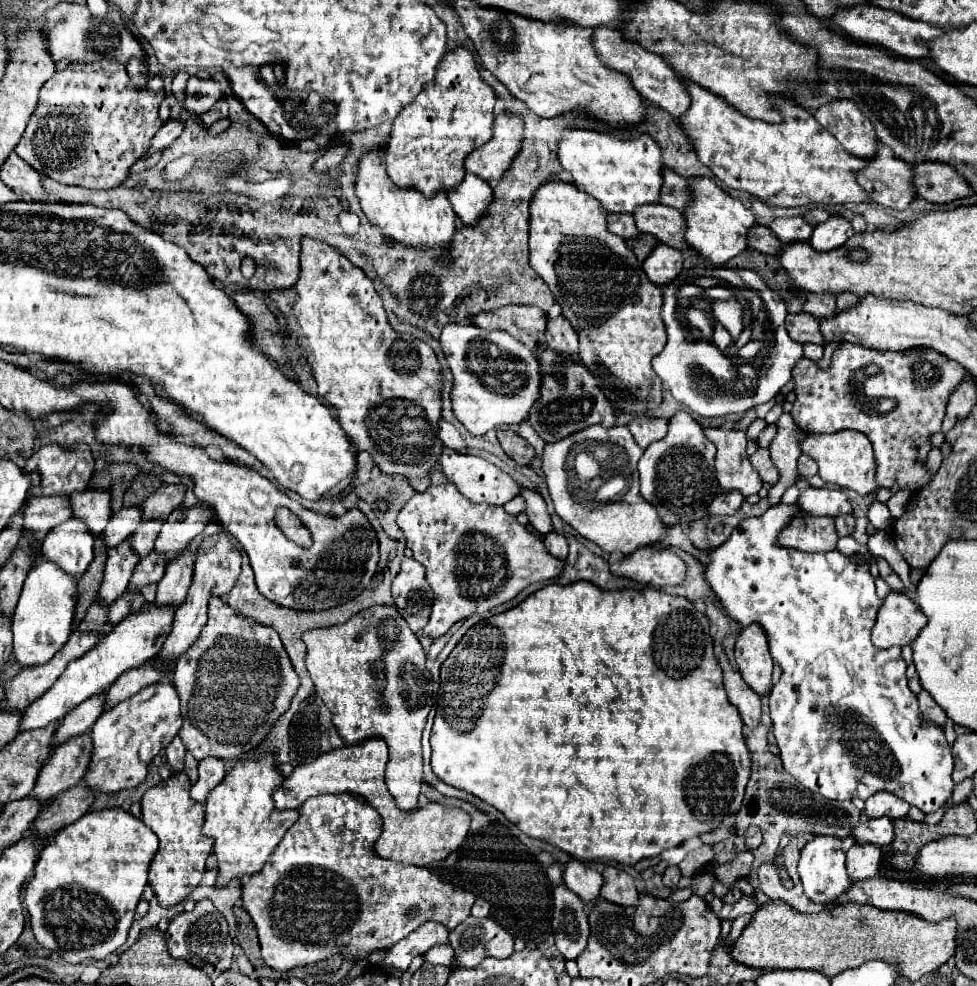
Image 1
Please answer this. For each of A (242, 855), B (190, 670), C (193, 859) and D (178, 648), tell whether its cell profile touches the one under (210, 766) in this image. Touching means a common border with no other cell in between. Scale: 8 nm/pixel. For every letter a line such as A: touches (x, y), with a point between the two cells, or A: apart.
A: touches (215, 786)
B: touches (212, 756)
C: touches (194, 798)
D: apart

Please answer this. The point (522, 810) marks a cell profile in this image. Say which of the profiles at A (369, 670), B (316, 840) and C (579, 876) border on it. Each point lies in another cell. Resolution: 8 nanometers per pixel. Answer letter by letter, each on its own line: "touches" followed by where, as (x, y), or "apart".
A: touches (434, 696)
B: apart
C: touches (577, 859)

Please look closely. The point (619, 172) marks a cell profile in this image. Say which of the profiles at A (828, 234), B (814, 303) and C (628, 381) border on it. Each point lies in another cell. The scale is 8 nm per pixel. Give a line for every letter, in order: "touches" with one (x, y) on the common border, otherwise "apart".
A: apart
B: apart
C: touches (590, 195)

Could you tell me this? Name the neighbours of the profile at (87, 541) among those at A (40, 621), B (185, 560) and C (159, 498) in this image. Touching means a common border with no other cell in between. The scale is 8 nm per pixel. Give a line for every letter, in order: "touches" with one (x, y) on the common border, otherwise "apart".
A: touches (59, 567)
B: apart
C: apart

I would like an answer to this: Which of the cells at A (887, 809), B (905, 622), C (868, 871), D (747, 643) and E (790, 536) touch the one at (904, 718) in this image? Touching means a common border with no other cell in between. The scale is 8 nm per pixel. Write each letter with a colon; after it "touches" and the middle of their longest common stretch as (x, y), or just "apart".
A: touches (892, 793)
B: touches (871, 632)
C: apart
D: touches (765, 634)
E: touches (795, 547)

